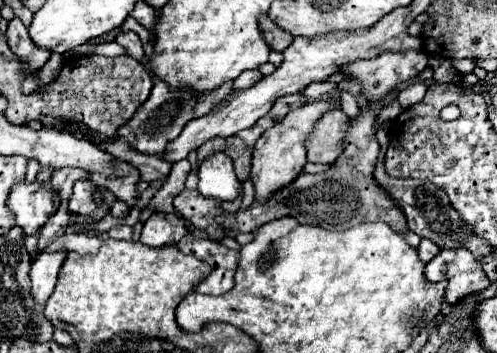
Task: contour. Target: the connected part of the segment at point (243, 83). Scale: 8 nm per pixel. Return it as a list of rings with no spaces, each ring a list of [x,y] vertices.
[[[247,70],[242,72],[238,78],[234,81],[233,90],[244,90],[249,88],[249,84],[255,84],[263,78],[263,75],[258,70]]]

